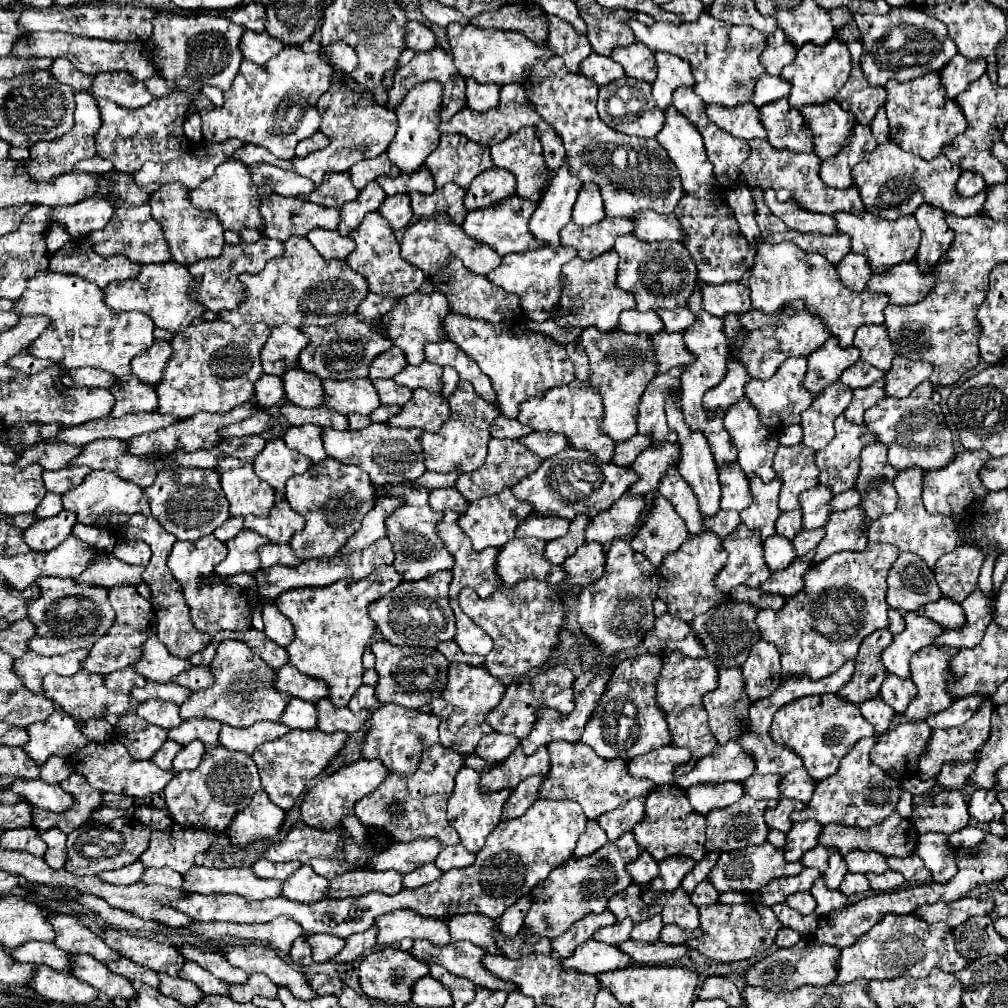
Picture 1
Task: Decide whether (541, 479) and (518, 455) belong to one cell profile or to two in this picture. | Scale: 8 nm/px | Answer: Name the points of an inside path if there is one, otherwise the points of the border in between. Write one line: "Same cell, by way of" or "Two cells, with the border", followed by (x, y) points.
Two cells, with the border (512, 487), (526, 476), (532, 475), (532, 472), (538, 470), (543, 461)

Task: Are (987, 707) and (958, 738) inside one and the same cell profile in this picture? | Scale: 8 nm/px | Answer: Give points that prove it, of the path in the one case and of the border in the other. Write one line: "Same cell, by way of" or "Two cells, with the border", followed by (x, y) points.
Same cell, by way of (959, 738)

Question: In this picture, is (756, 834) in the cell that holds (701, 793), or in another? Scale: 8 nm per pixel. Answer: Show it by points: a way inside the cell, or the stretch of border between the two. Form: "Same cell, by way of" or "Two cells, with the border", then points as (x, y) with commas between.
Two cells, with the border (705, 815), (716, 808), (725, 808), (730, 804), (735, 804), (745, 795)

